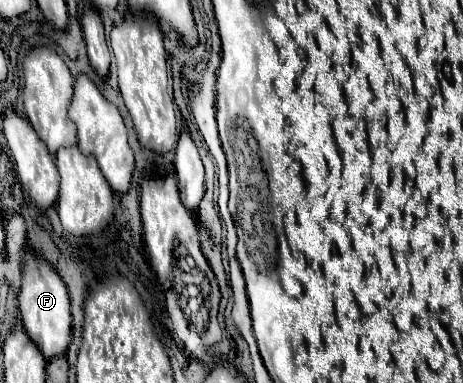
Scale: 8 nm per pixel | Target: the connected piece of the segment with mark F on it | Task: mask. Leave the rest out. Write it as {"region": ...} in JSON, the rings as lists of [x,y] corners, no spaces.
{"region":[[[33,253],[25,255],[23,285],[19,293],[19,311],[21,311],[25,333],[29,335],[29,339],[33,339],[33,343],[37,343],[39,351],[47,359],[67,351],[71,343],[71,307],[69,307],[67,287],[57,275],[57,271],[47,261],[35,257]]]}

